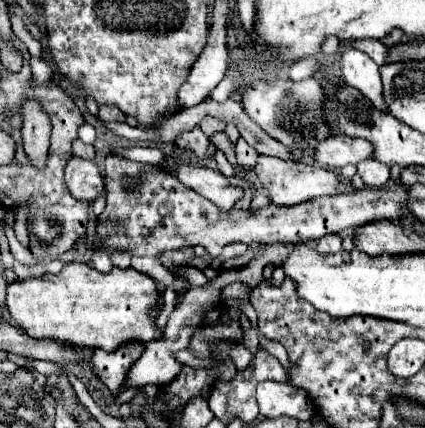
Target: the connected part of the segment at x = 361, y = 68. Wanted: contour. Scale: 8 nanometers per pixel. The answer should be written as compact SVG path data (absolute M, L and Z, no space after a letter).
M346 48L340 58L342 68L342 80L354 88L358 88L364 96L372 100L372 104L380 110L386 110L386 104L382 104L382 82L378 64L362 50Z

